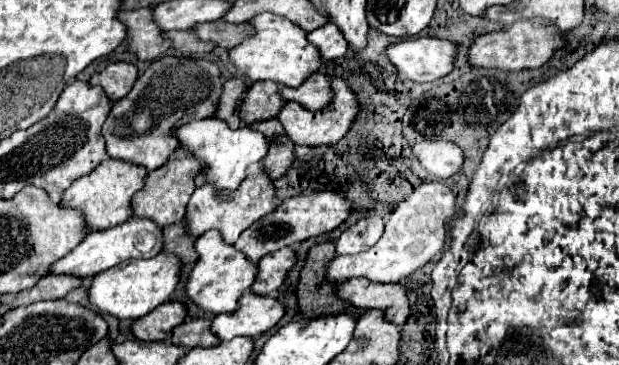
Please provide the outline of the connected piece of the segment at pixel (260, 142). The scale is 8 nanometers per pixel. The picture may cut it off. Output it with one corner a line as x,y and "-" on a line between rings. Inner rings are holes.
218,118
194,120
186,126
180,126
176,130
176,138
180,144
178,148
188,150
202,162
202,180
214,184
216,190
228,190
228,192
234,192
246,178
246,168
254,162
260,162
268,152
268,142
260,132
254,132
246,126
230,130
226,122

